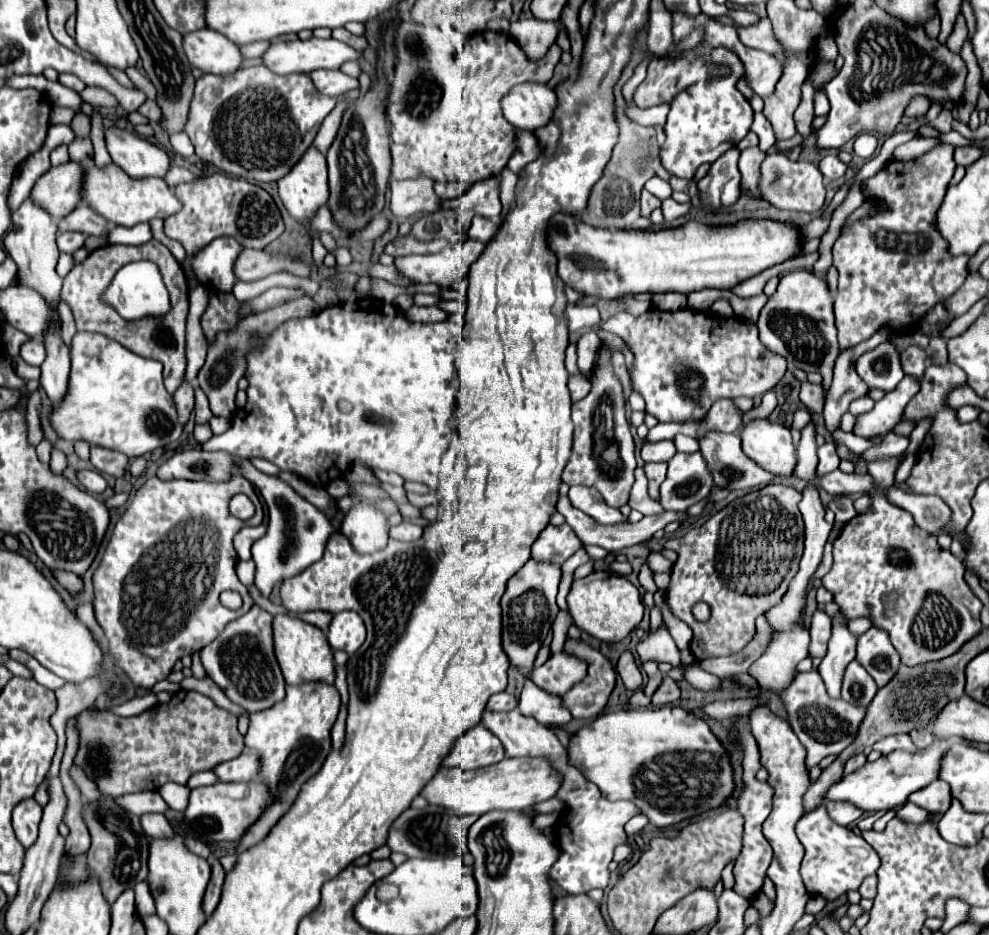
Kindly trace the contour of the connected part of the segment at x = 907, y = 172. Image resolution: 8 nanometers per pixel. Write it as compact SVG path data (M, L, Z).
M945 143L909 163L889 161L883 171L865 181L865 193L887 203L889 211L845 227L833 245L833 265L839 271L835 327L841 351L859 345L881 327L897 335L915 333L925 313L941 299L949 299L967 279L969 257L951 257L945 239L933 229L935 213L957 167L953 149Z

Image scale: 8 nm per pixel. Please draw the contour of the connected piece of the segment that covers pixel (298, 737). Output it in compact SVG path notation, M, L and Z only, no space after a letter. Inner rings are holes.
M305 683L299 687L287 685L287 695L281 703L251 715L245 745L259 755L261 765L257 779L265 783L271 803L261 813L261 817L243 833L237 843L237 853L243 853L263 841L273 825L291 809L301 791L301 785L309 781L309 777L317 775L317 771L323 767L323 761L331 751L331 727L337 719L339 705L341 701L337 689L325 683Z

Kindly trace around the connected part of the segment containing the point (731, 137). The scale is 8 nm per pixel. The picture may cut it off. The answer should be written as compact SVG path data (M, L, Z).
M715 47L711 51L709 61L725 63L725 67L729 67L729 75L725 75L725 79L701 79L701 83L693 83L693 87L681 91L681 95L673 99L665 123L667 139L661 147L663 167L671 175L689 181L695 177L699 165L713 163L727 149L735 147L749 133L749 127L753 123L753 109L749 101L735 87L735 83L744 73L741 59L725 47Z

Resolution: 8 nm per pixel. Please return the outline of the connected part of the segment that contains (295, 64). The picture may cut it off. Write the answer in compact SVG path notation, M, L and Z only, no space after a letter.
M311 37L307 41L273 41L267 53L263 55L265 65L275 71L277 75L289 75L289 73L311 73L315 69L341 69L347 61L359 61L361 51L337 41L337 39L317 39Z

